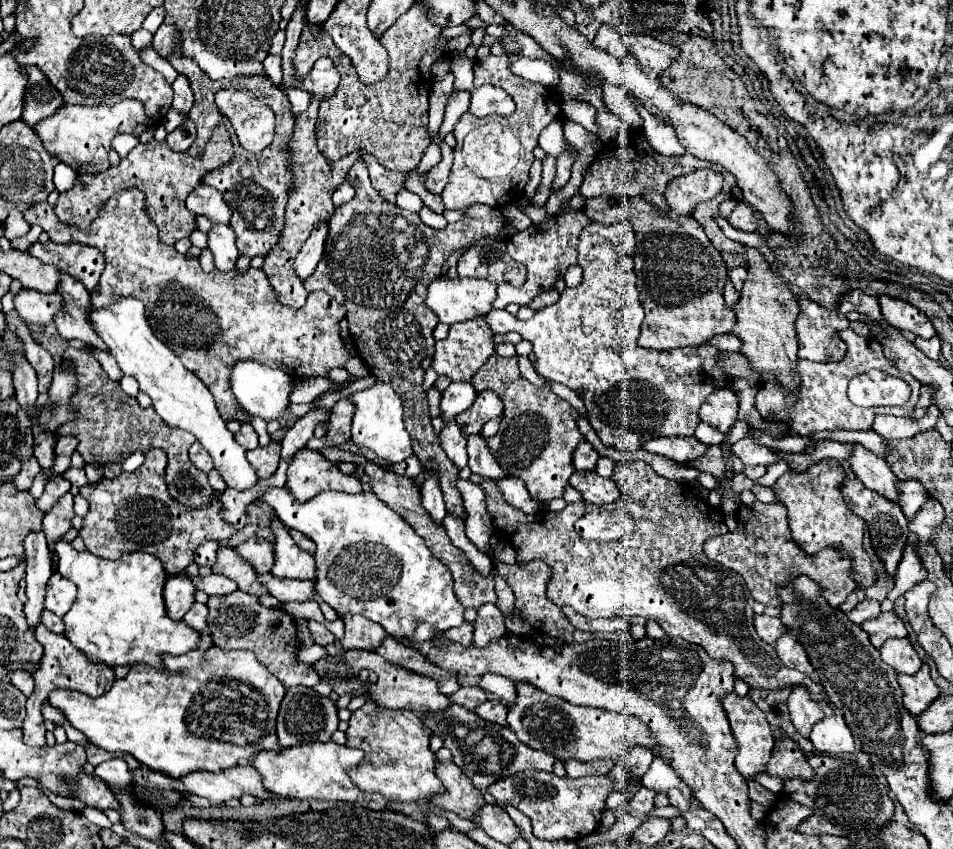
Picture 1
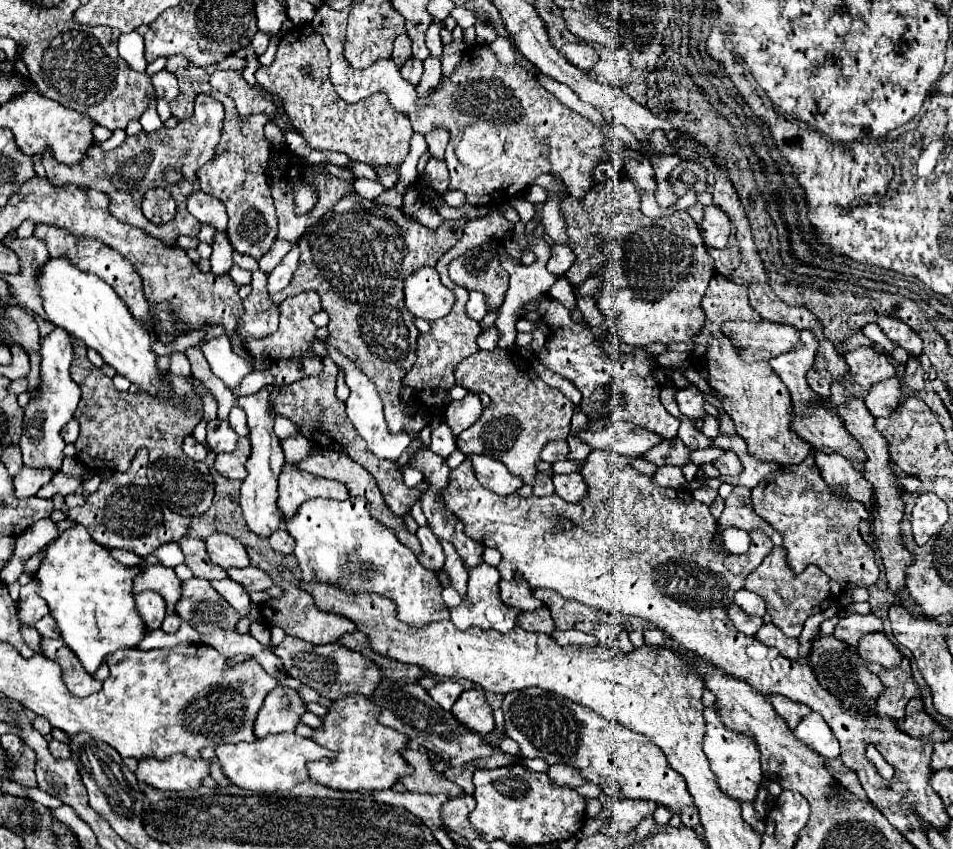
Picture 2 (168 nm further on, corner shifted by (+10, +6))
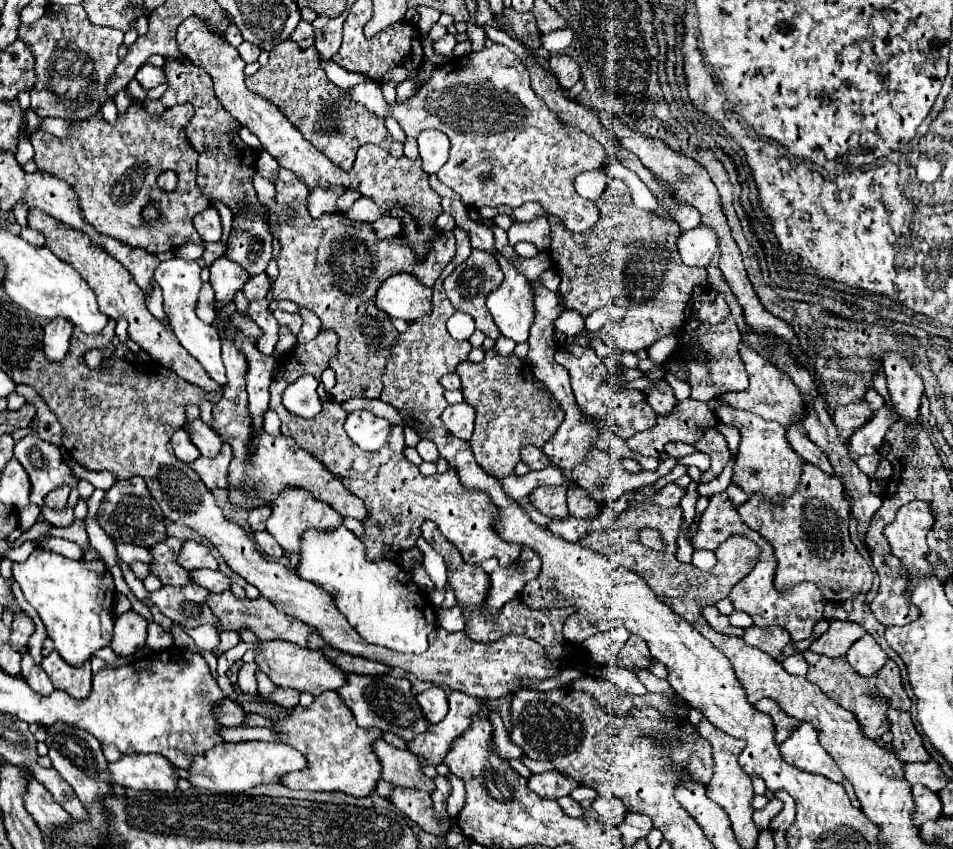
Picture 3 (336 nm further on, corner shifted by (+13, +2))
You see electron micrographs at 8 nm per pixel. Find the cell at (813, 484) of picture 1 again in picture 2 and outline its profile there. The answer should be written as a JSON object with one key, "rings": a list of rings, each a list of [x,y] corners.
{"rings":[[[812,454],[800,465],[782,467],[764,477],[752,489],[752,505],[756,513],[782,535],[784,549],[788,551],[788,563],[794,573],[802,573],[808,565],[818,565],[830,579],[840,583],[844,591],[854,587],[868,589],[878,581],[874,549],[858,531],[860,521],[868,519],[868,513],[858,511],[854,503],[834,501],[834,495],[822,481]]]}

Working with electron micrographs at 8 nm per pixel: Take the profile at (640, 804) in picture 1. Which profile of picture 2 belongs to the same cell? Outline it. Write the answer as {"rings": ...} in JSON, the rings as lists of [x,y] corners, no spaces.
{"rings":[[[620,797],[618,801],[612,801],[612,815],[614,815],[614,825],[618,831],[626,833],[626,829],[636,827],[644,817],[652,815],[656,809],[654,801],[646,799],[628,799]]]}

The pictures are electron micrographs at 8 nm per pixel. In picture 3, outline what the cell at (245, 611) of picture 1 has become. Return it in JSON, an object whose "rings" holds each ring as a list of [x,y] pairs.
{"rings":[[[197,585],[161,587],[143,599],[143,603],[147,607],[157,607],[171,621],[185,627],[215,625],[215,617],[211,617],[211,609],[207,609],[207,589]]]}

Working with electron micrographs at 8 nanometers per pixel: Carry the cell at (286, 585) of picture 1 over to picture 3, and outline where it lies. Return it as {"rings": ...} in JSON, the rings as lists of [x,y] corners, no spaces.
{"rings":[[[195,569],[191,571],[191,583],[207,589],[207,591],[223,591],[229,589],[229,579],[221,571],[209,571],[209,569]]]}

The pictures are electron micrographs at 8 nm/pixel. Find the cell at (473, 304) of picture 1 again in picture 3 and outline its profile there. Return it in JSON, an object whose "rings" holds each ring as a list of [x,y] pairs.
{"rings":[[[399,273],[381,283],[375,295],[375,305],[389,317],[411,321],[431,313],[431,289],[423,287],[415,275]]]}

